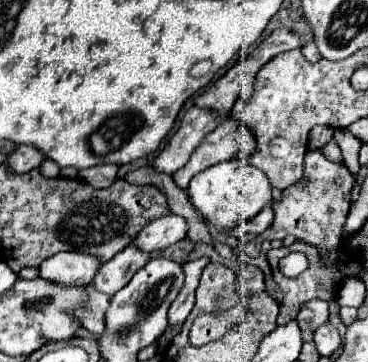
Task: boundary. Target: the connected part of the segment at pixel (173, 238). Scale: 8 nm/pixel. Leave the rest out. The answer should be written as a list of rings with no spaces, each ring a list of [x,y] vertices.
[[[167,214],[149,222],[149,226],[145,226],[141,234],[137,234],[137,246],[145,252],[155,252],[183,240],[187,236],[187,230],[189,224],[183,216]]]

